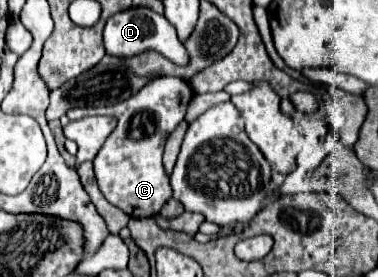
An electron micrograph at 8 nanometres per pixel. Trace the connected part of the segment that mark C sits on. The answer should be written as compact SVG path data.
M172 76L154 78L148 82L136 96L108 106L108 108L74 108L68 110L70 120L80 120L86 116L114 116L118 126L106 138L106 144L100 148L98 156L94 158L94 174L104 198L126 212L128 216L154 216L160 208L170 200L172 190L168 176L162 166L162 150L168 134L178 126L178 122L186 114L186 106L192 98L190 86Z

